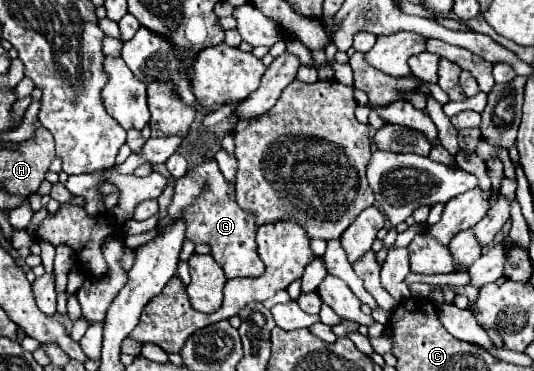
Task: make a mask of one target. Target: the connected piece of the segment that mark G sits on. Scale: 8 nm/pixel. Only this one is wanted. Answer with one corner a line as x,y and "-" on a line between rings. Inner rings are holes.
215,160
195,166
185,178
177,180
173,202
169,206
169,216
163,220
161,226
165,226
165,222
169,222
169,218
175,218
177,214
181,214
181,210
185,210
185,206
193,206
193,214
189,214
187,238
197,244
209,242
211,256
219,262
219,266
223,268
227,278
235,278
235,276
253,278
253,276
261,276
265,272
265,266
257,254
257,244
255,244
257,224
253,222
253,218
249,218
249,214
245,214
245,210
241,210
237,206
235,190
229,182
225,182
-
203,184
207,184
207,190
203,194
199,194

